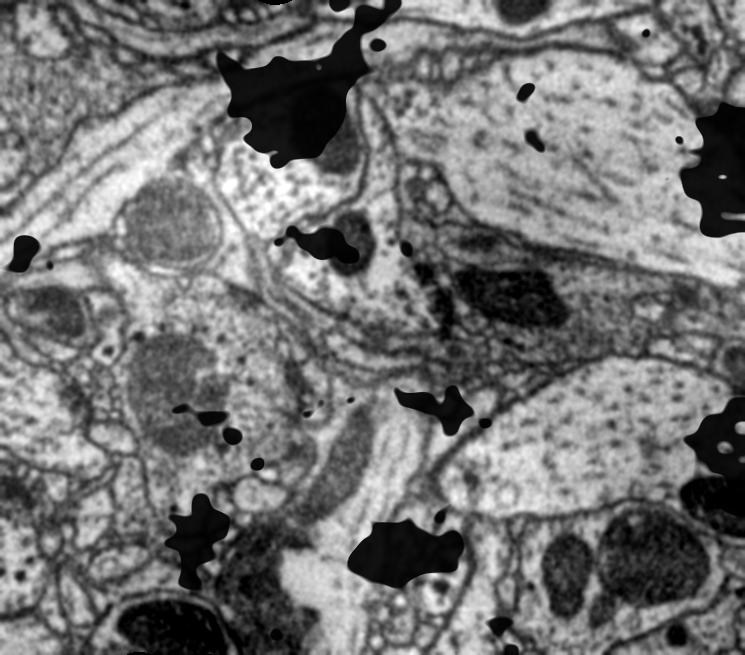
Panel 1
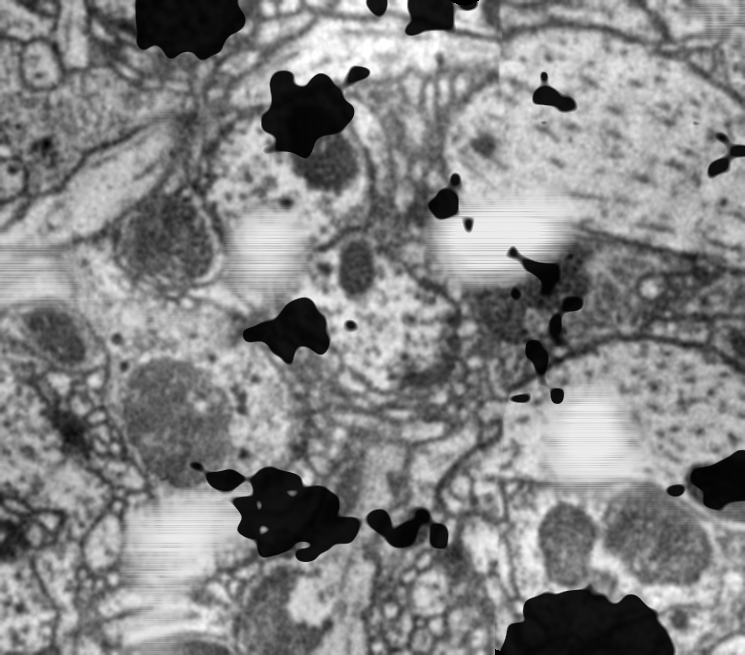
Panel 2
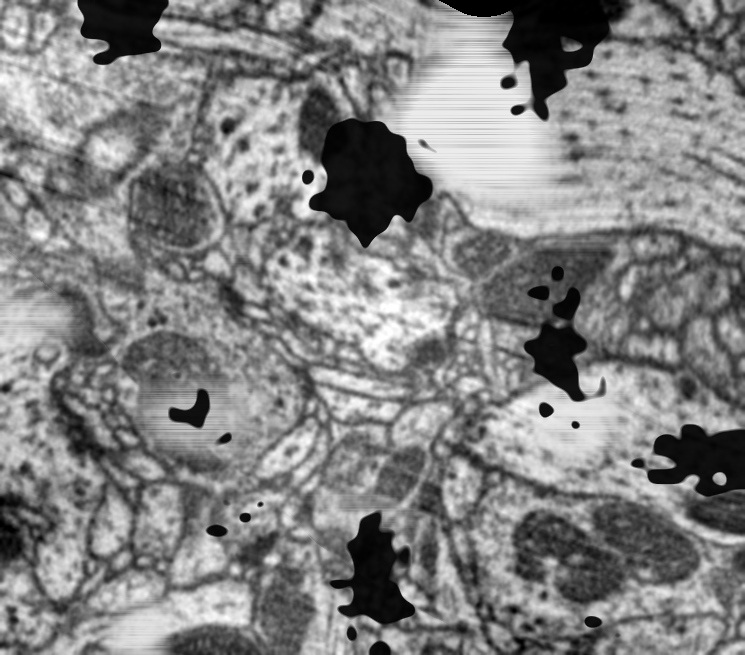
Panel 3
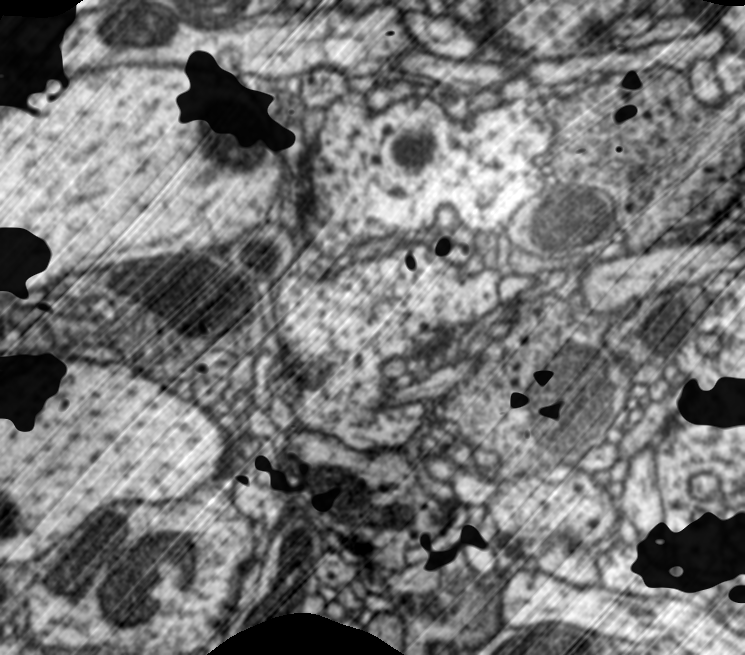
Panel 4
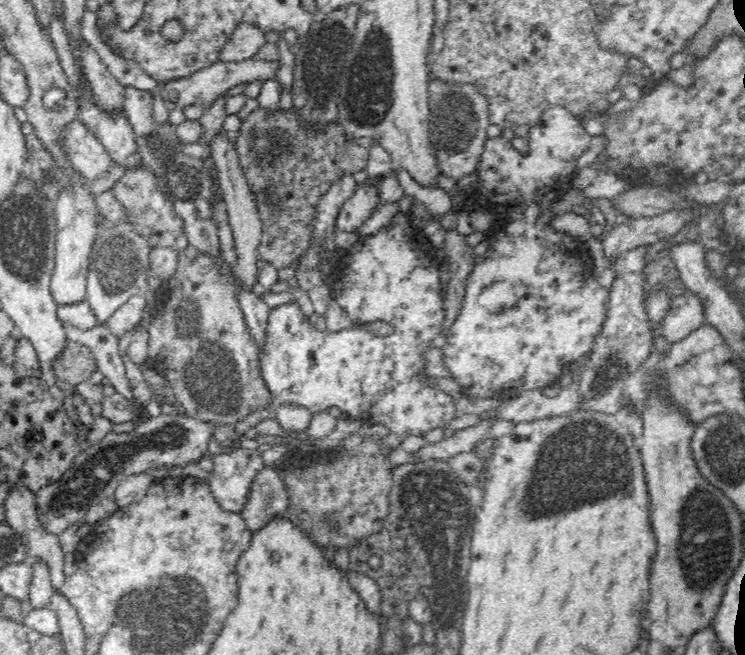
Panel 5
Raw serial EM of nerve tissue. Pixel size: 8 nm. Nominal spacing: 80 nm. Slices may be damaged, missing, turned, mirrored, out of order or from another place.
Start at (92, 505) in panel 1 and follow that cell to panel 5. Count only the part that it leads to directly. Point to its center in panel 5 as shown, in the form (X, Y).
(203, 88)

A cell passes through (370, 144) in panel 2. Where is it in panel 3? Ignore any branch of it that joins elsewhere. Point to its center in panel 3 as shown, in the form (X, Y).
(351, 77)

